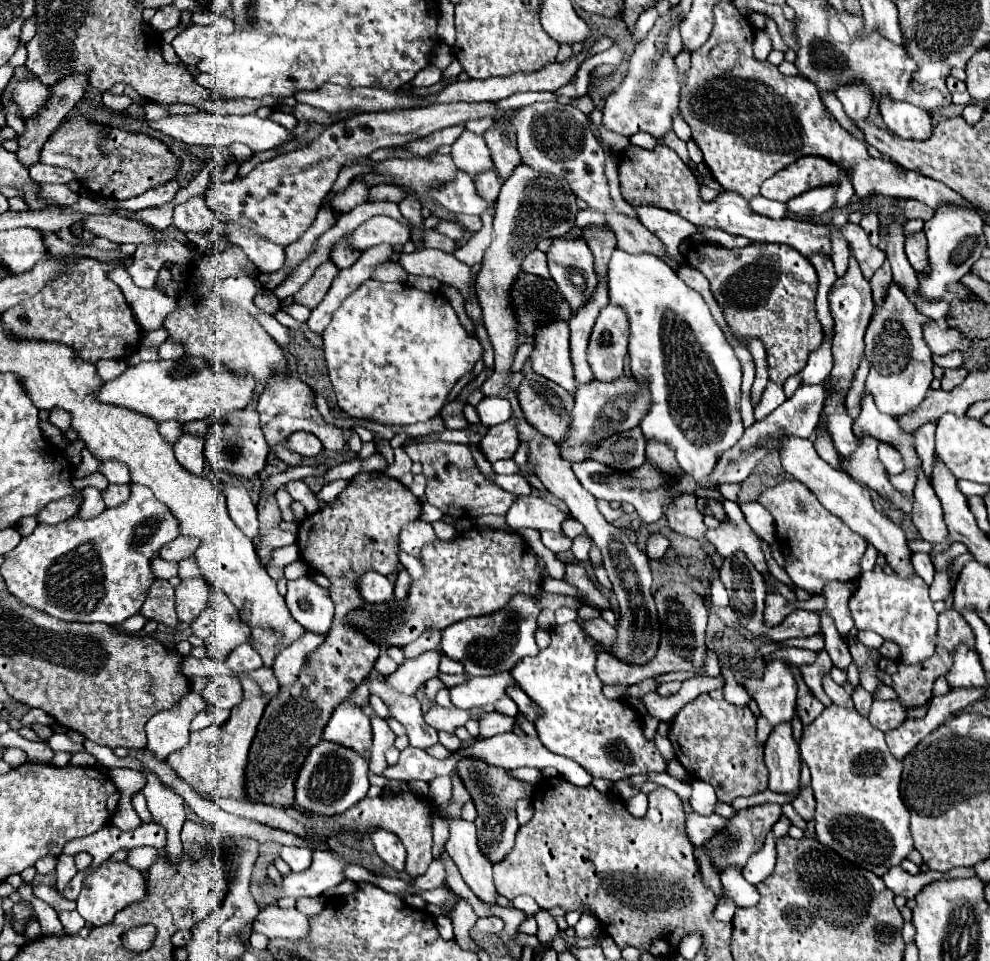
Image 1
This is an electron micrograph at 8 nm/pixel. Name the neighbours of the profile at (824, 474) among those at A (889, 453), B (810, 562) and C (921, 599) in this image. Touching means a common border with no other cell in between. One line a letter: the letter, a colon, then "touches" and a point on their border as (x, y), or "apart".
A: apart
B: touches (830, 511)
C: touches (902, 577)

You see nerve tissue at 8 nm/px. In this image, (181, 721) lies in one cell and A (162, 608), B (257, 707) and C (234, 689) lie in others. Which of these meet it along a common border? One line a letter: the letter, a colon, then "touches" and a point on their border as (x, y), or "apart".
A: apart
B: touches (181, 748)
C: touches (203, 698)

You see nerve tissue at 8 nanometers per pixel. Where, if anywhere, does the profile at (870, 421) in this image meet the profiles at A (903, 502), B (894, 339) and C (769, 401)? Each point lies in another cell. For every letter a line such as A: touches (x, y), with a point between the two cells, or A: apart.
A: touches (869, 434)
B: touches (877, 406)
C: apart

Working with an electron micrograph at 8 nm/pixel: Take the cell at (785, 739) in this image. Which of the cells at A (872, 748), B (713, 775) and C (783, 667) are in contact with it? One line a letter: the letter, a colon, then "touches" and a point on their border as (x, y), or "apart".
A: touches (799, 751)
B: touches (766, 766)
C: touches (780, 723)

